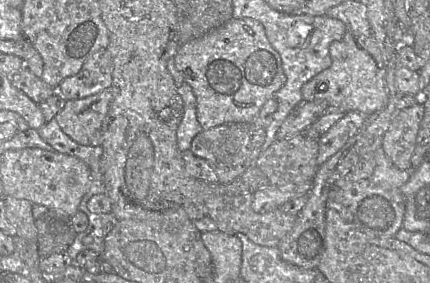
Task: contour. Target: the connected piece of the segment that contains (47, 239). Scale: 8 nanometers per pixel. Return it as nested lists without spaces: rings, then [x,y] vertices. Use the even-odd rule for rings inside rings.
[[[55,219],[50,224],[50,231],[38,236],[38,251],[40,257],[66,252],[73,243],[77,233],[69,219]]]

